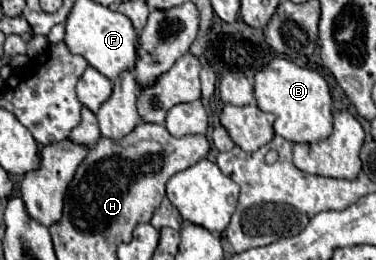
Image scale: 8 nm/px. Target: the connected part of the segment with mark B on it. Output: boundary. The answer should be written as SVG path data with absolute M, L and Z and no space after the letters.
M277 57L255 75L255 99L261 111L275 115L275 133L291 143L319 143L333 131L333 99L327 81L289 59Z

